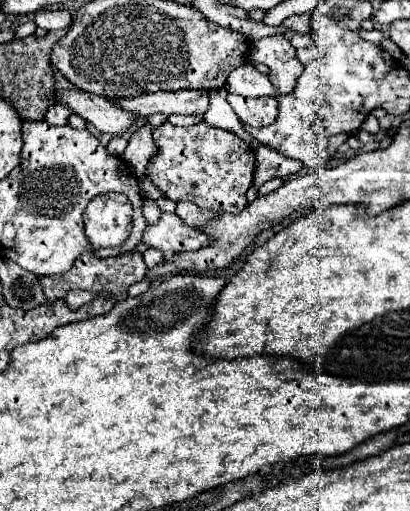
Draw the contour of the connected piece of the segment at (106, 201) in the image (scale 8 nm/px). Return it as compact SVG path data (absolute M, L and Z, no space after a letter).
M100 194L84 210L84 226L92 248L122 244L132 230L132 204L124 194Z

